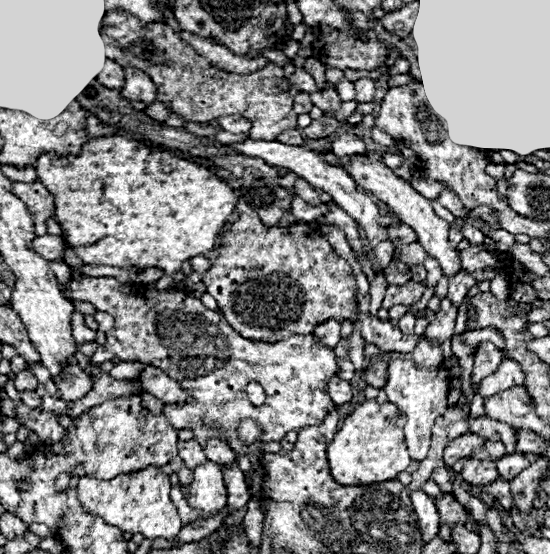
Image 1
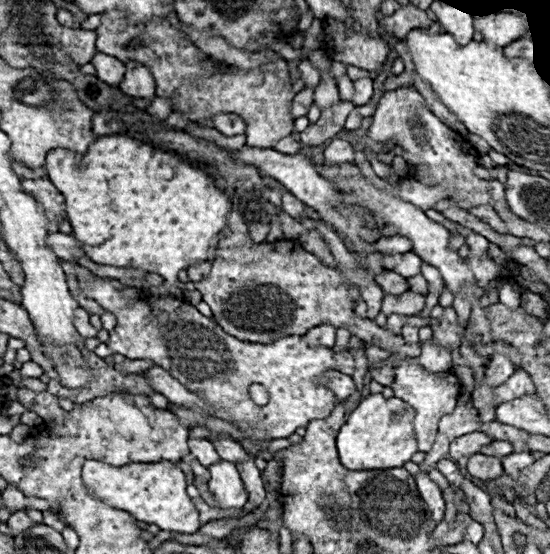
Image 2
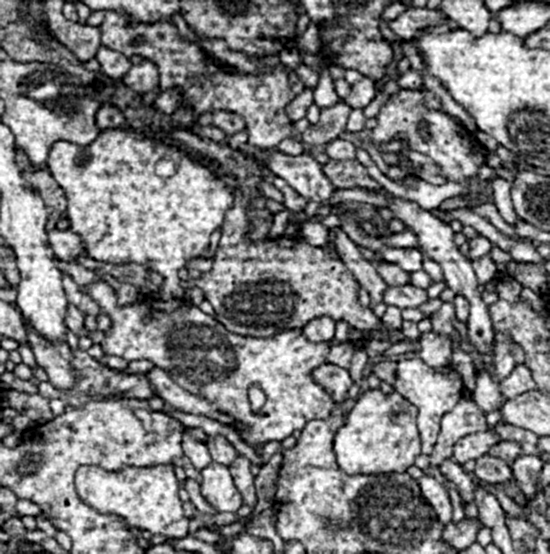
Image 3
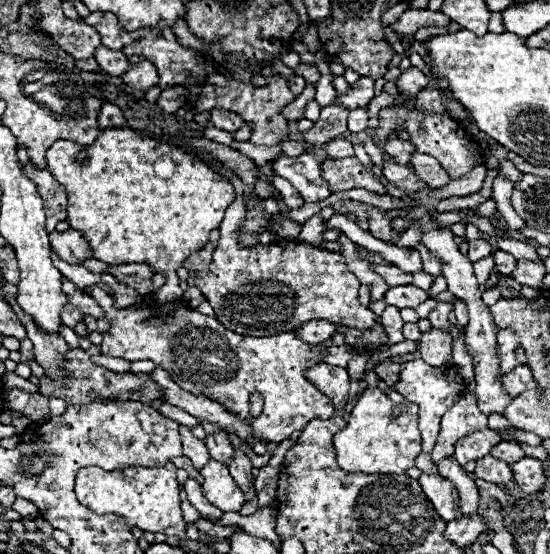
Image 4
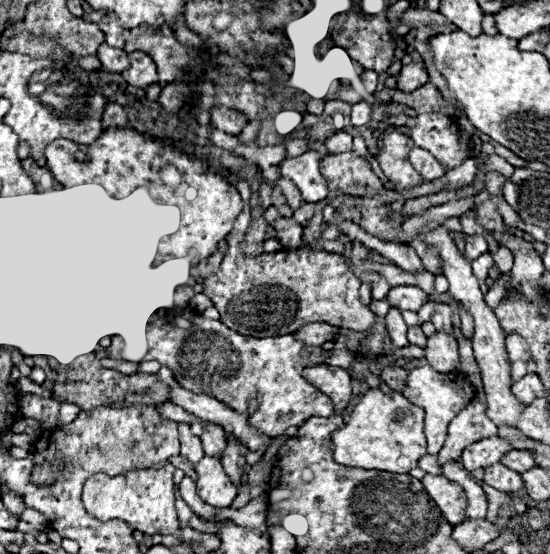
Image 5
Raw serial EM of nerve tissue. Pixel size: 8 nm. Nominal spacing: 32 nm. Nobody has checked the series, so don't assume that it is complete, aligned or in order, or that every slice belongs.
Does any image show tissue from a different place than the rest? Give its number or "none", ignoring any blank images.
none

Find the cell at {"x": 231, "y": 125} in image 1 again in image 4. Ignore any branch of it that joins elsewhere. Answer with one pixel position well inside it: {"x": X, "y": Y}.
{"x": 227, "y": 121}

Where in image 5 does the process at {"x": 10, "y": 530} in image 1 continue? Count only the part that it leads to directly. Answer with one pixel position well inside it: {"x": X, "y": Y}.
{"x": 16, "y": 505}

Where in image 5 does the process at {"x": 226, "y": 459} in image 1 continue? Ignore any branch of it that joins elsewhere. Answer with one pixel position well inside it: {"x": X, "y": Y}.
{"x": 213, "y": 440}

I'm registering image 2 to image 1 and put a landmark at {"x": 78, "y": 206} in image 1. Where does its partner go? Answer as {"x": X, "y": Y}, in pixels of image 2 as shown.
{"x": 86, "y": 205}

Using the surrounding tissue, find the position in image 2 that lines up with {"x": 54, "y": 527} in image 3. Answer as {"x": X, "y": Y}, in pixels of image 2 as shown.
{"x": 60, "y": 522}

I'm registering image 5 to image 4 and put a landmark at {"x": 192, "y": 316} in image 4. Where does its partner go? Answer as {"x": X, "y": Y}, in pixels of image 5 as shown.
{"x": 198, "y": 319}

